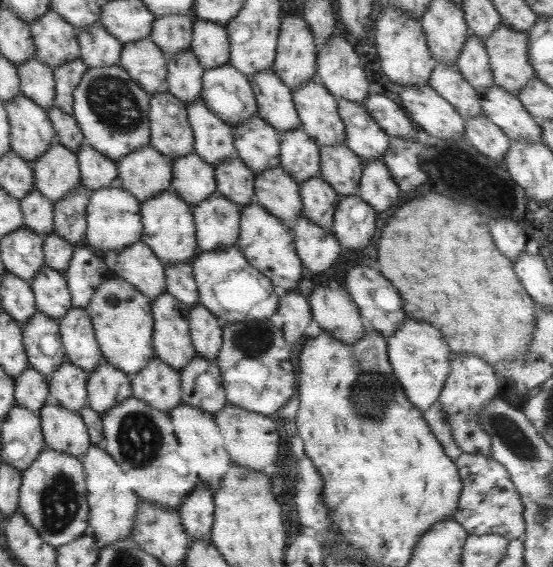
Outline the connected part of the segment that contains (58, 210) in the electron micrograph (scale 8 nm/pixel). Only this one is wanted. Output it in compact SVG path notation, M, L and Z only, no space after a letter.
M78 183L70 194L53 205L53 234L73 246L82 243L85 232L85 207L91 191Z

